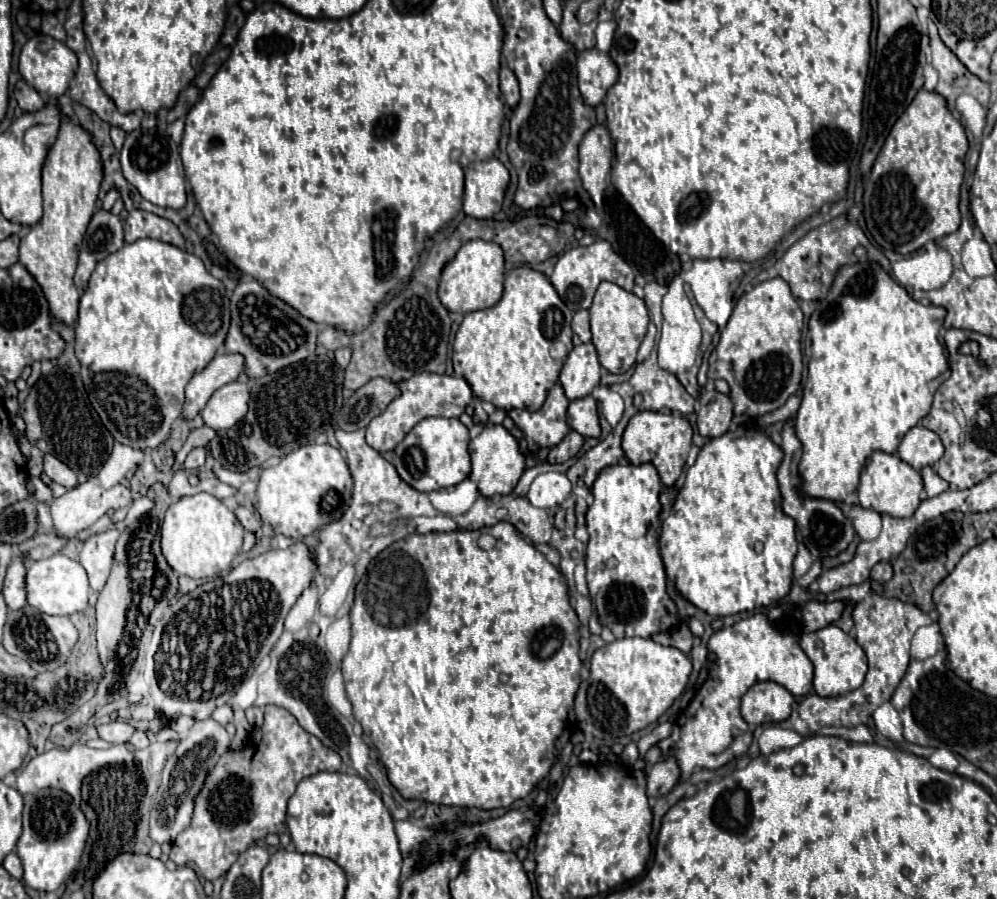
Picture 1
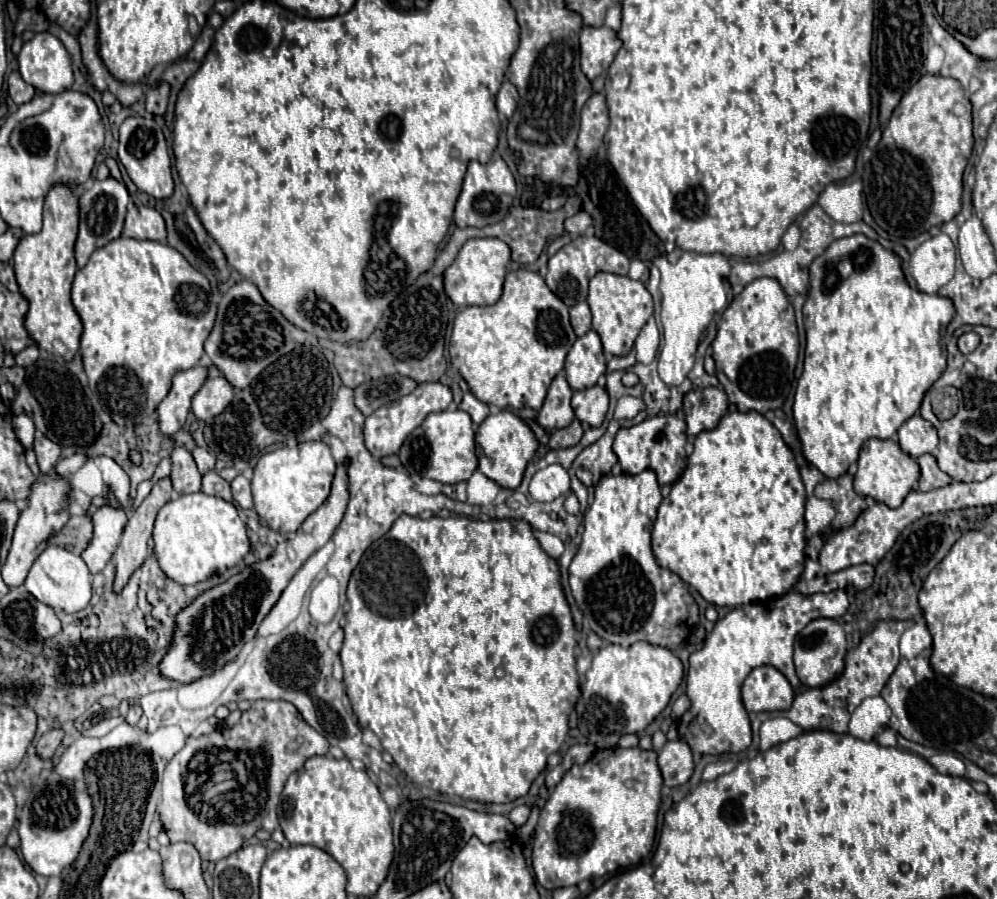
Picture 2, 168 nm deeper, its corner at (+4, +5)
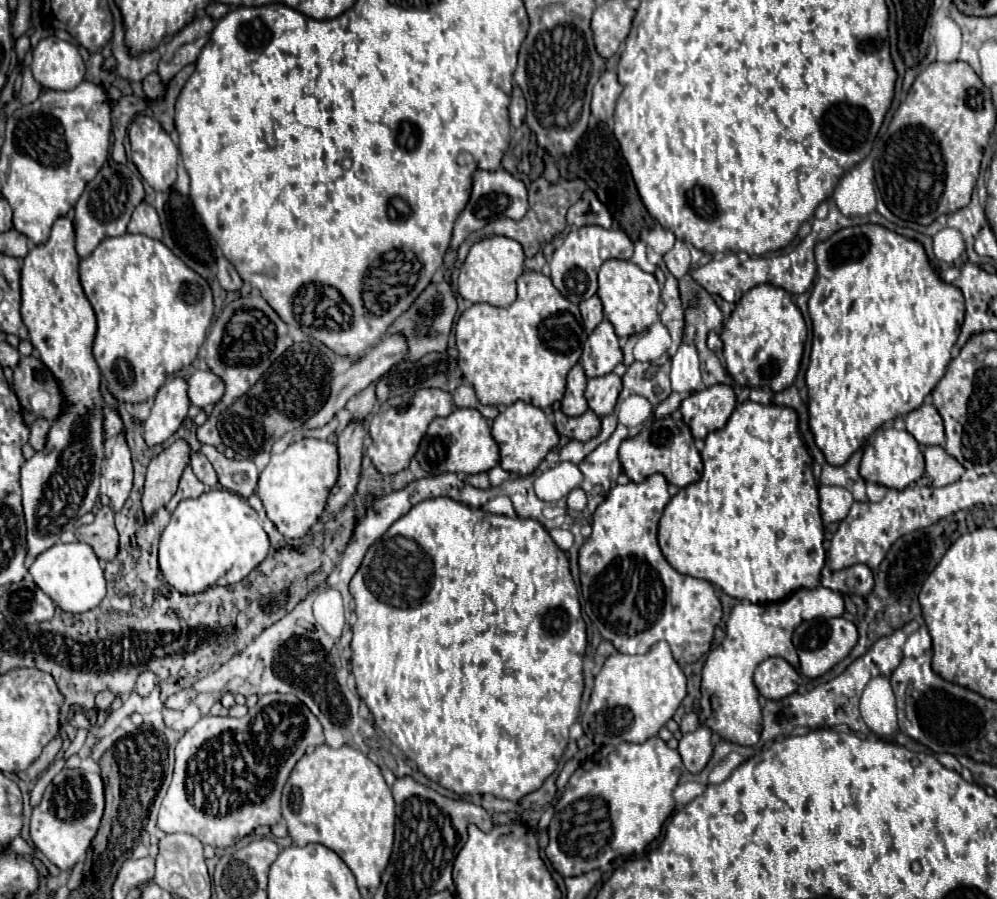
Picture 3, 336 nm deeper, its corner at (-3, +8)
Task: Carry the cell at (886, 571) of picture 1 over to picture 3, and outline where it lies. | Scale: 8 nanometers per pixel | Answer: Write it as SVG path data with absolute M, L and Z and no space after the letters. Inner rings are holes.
M855 564L851 568L833 572L831 578L821 580L827 588L843 594L867 596L873 590L873 574L865 564Z

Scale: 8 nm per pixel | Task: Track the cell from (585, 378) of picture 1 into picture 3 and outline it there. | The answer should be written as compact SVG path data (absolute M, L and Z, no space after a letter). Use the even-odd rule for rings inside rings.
M603 320L587 338L581 364L587 378L609 374L623 360L619 338L609 320Z

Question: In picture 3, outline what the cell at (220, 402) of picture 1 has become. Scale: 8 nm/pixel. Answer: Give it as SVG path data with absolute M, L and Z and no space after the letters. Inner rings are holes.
M195 370L191 376L187 376L187 384L189 384L187 396L199 408L215 404L217 400L221 400L223 390L225 390L223 380L209 370L205 370L205 372Z

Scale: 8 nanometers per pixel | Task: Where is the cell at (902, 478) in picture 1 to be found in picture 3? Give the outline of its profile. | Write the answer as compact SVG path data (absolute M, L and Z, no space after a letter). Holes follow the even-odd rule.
M883 426L875 432L871 442L863 448L863 460L861 460L859 472L867 482L877 482L887 488L901 490L923 476L925 460L923 460L923 452L919 448L919 442L907 430Z

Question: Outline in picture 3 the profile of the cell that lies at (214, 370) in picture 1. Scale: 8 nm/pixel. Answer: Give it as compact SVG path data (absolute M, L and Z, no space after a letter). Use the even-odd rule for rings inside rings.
M169 378L155 394L149 418L143 422L143 438L147 446L163 444L187 418L189 398L185 378Z

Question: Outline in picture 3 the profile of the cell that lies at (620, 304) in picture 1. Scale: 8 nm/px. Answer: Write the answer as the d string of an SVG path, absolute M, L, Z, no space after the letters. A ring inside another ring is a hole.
M605 260L599 270L599 290L597 296L603 302L605 318L615 326L615 332L619 338L639 334L651 324L659 320L657 304L659 304L659 284L653 274L643 272L637 264L631 260Z

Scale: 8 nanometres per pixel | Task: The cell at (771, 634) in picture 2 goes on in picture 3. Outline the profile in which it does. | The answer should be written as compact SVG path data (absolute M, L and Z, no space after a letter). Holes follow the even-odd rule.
M825 586L813 590L801 588L793 596L773 602L773 604L753 604L739 602L729 620L727 636L723 644L713 648L703 666L703 684L701 684L701 724L713 728L721 738L733 740L741 746L753 746L761 734L761 708L759 708L759 690L753 684L753 672L761 660L771 656L781 656L799 668L797 652L791 642L793 630L803 620L813 618L835 618L845 610L843 598L839 592L833 592Z

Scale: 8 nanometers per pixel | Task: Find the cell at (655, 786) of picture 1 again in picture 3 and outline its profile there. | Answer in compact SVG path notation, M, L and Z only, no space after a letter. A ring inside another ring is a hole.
M699 726L695 732L683 734L679 740L679 754L689 772L701 772L713 754L713 730L709 726Z

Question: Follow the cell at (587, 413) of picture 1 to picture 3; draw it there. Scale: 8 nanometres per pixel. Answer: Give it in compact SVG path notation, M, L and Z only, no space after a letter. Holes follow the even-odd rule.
M611 372L611 374L589 380L585 398L589 402L589 408L597 412L597 416L607 416L613 412L617 404L619 392L621 392L621 378Z

